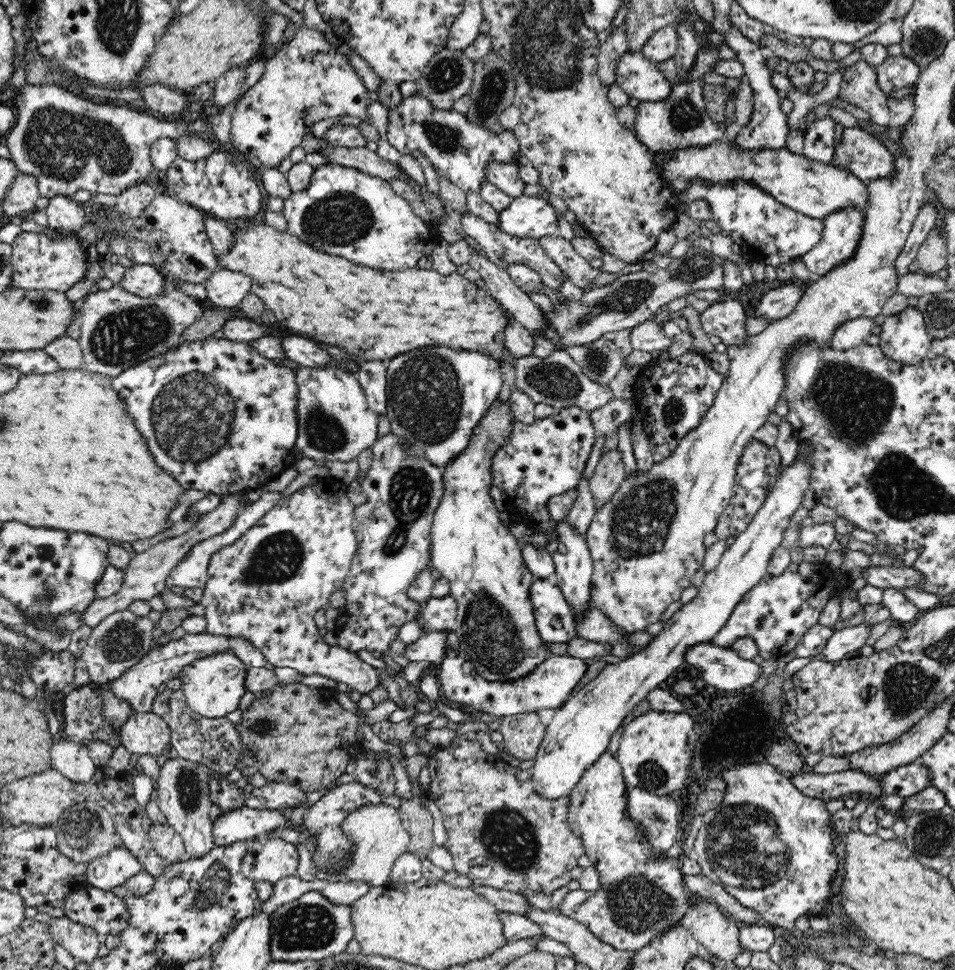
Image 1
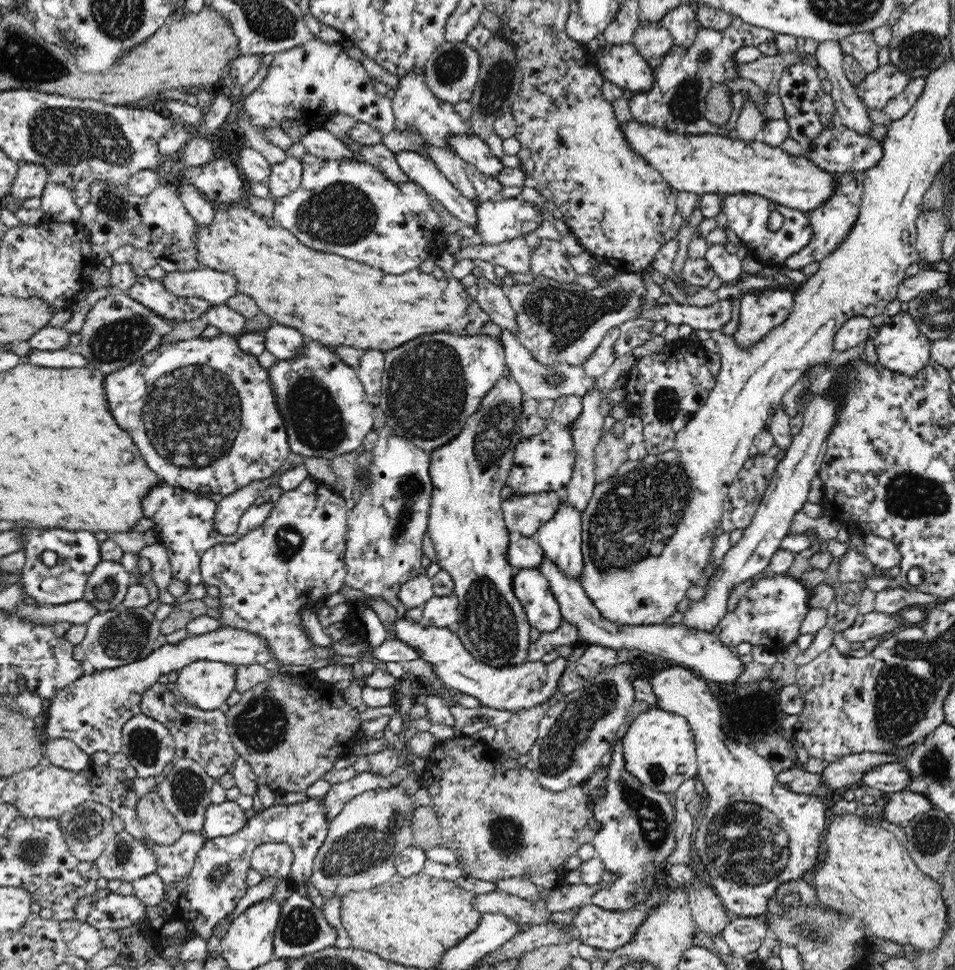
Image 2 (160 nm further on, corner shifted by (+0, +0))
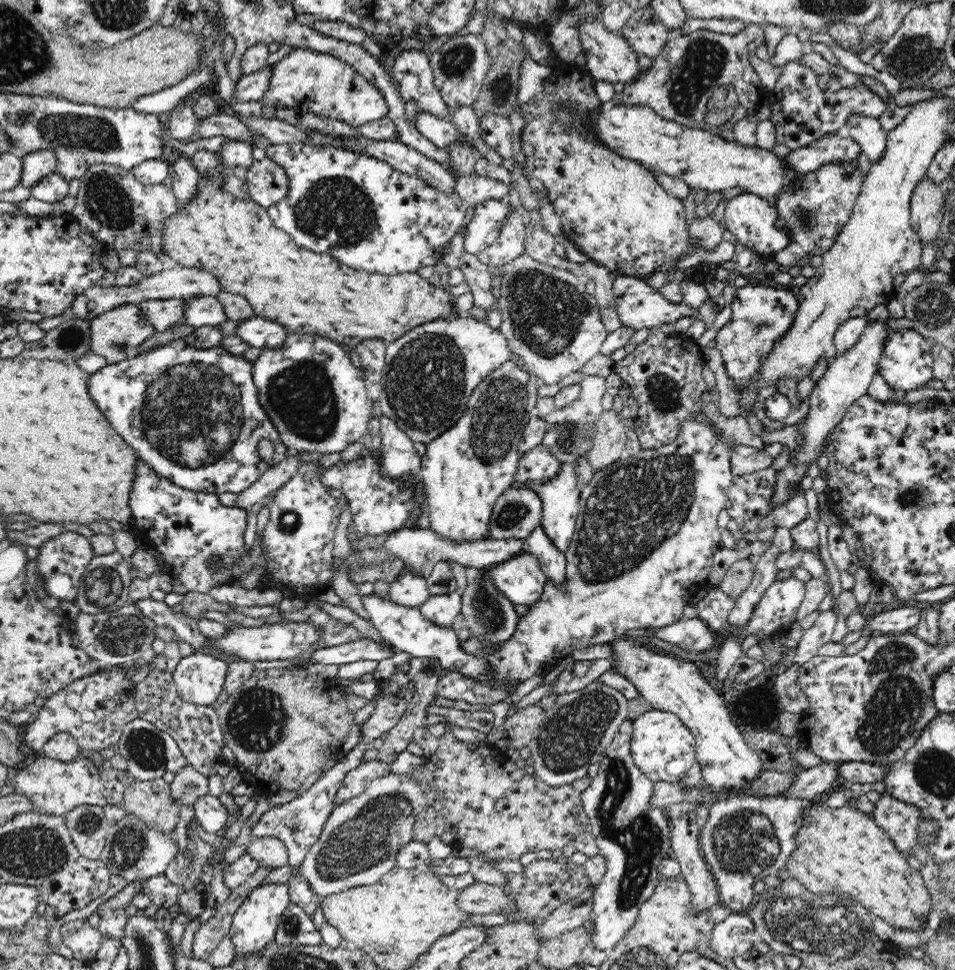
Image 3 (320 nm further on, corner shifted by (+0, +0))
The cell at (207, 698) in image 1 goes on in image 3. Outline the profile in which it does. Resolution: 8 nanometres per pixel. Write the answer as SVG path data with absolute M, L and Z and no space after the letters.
M200 652L182 657L172 676L182 701L210 707L223 691L228 666Z

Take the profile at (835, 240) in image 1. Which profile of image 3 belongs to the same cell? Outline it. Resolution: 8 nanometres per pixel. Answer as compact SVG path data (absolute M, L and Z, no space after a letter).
M856 160L828 162L806 172L786 184L775 198L780 232L787 232L790 243L775 254L776 262L784 266L808 265L813 256L823 256L831 250L842 228L849 222L865 177Z

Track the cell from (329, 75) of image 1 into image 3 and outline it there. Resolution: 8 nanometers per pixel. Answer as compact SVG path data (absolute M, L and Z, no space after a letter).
M302 47L292 49L288 56L277 61L270 77L269 89L259 102L270 104L273 107L286 106L286 108L296 110L300 115L306 114L306 112L321 114L350 124L355 128L372 120L380 120L388 114L388 107L382 96L382 91L358 73L351 64L342 62L331 54Z

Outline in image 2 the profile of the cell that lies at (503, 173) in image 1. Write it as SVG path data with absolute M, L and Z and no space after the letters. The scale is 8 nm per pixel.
M454 134L446 138L448 148L468 163L472 163L480 172L494 177L502 168L503 161L490 153L490 148L479 136L474 134Z

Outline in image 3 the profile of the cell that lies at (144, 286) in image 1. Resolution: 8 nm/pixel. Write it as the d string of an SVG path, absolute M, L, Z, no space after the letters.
M168 299L168 300L147 300L141 302L138 306L141 309L143 316L154 327L155 331L164 332L172 327L185 323L184 315L184 299Z

